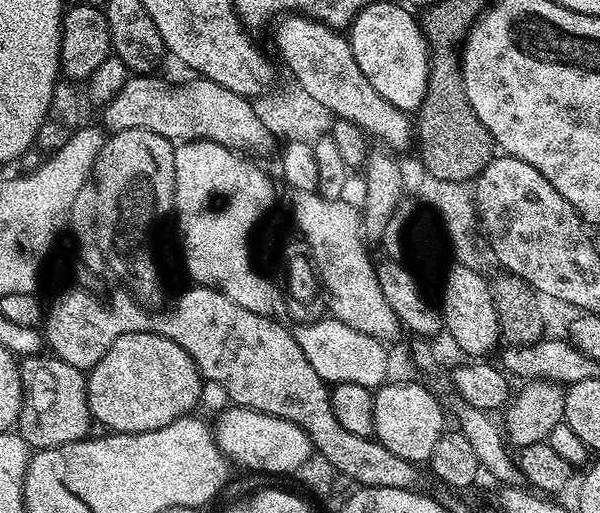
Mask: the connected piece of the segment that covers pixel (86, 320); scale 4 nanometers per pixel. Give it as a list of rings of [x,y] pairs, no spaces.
[[[75,284],[69,285],[69,290],[62,291],[52,303],[50,301],[47,303],[46,313],[42,323],[42,333],[47,349],[51,351],[55,357],[61,358],[66,364],[74,364],[74,368],[88,372],[102,360],[103,354],[106,353],[107,349],[110,348],[112,344],[114,344],[114,340],[122,336],[123,333],[144,332],[160,334],[162,337],[168,337],[170,340],[174,341],[175,344],[181,345],[182,348],[189,353],[194,364],[197,365],[197,370],[203,378],[203,381],[208,384],[213,382],[214,385],[221,386],[221,388],[228,393],[229,399],[227,401],[229,403],[245,406],[246,408],[257,410],[258,412],[269,414],[270,416],[278,416],[282,420],[290,420],[294,424],[301,426],[301,428],[311,436],[315,453],[328,460],[337,475],[342,476],[342,474],[345,474],[350,481],[356,482],[352,484],[355,484],[357,487],[377,486],[378,488],[415,490],[421,485],[419,483],[420,474],[416,471],[419,469],[417,469],[410,460],[402,460],[402,456],[394,456],[394,452],[390,452],[390,448],[386,448],[383,444],[377,442],[375,437],[363,438],[362,436],[354,436],[354,432],[346,432],[346,428],[342,428],[342,424],[338,424],[338,416],[334,416],[334,408],[332,407],[332,395],[330,393],[329,383],[322,381],[318,376],[318,372],[314,372],[314,368],[310,368],[310,360],[306,360],[305,354],[302,353],[302,348],[298,348],[298,340],[291,329],[287,330],[282,323],[275,322],[277,320],[275,317],[259,314],[258,312],[250,312],[250,308],[242,308],[242,304],[234,304],[234,300],[230,300],[230,296],[226,296],[220,290],[211,290],[205,286],[198,286],[195,284],[189,285],[189,287],[189,290],[182,291],[181,294],[165,308],[165,310],[156,310],[160,308],[153,308],[151,305],[141,302],[135,294],[124,288],[119,288],[120,290],[114,291],[113,294],[109,296],[108,302],[103,302],[103,300],[100,299],[101,295],[99,293],[82,290]]]

